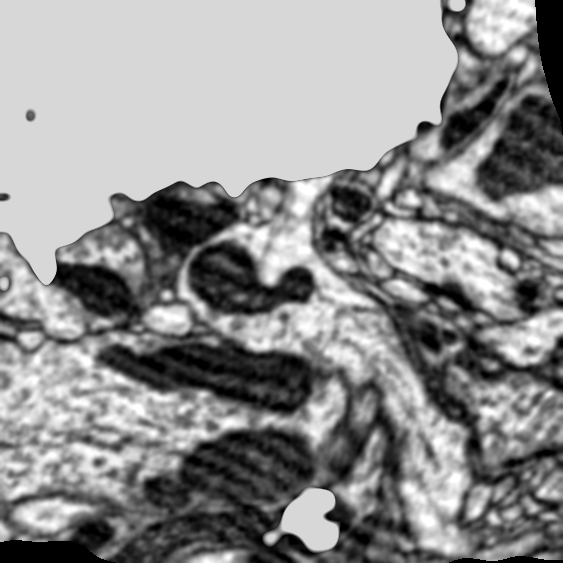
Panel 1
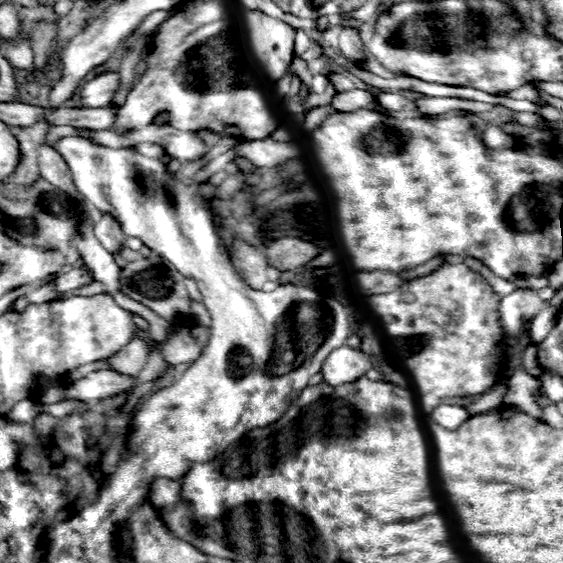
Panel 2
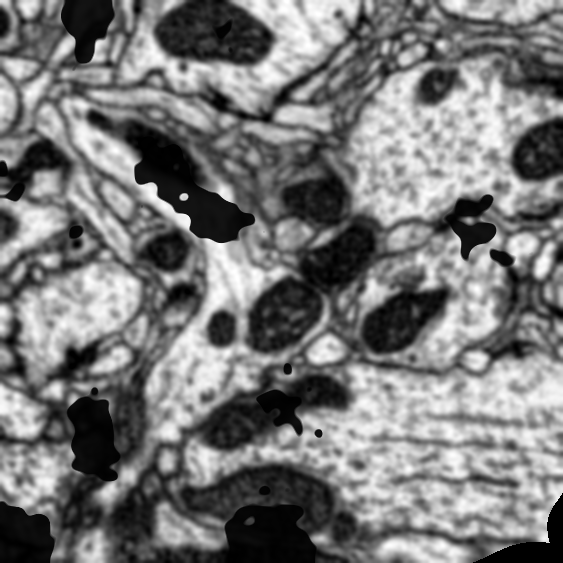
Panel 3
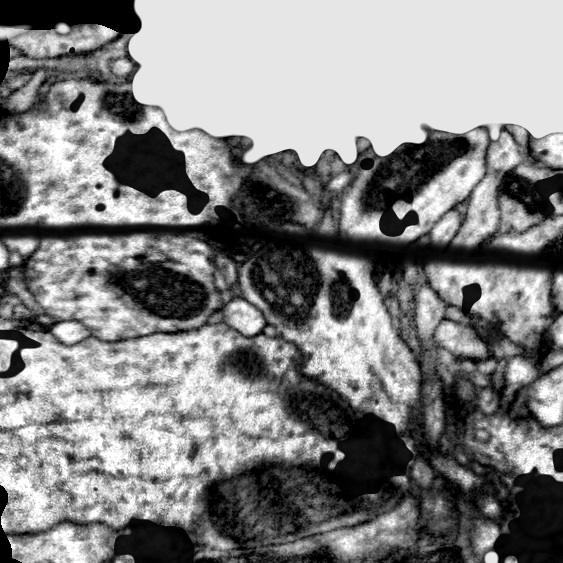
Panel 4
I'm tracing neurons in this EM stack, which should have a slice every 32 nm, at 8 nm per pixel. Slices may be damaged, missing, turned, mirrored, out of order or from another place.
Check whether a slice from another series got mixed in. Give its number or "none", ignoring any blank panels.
none

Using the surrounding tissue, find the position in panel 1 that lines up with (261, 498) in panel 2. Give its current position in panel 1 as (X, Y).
(260, 430)

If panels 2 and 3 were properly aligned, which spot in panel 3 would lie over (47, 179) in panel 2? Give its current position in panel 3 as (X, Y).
(41, 134)

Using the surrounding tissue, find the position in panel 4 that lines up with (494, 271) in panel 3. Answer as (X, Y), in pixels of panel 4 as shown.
(46, 256)

